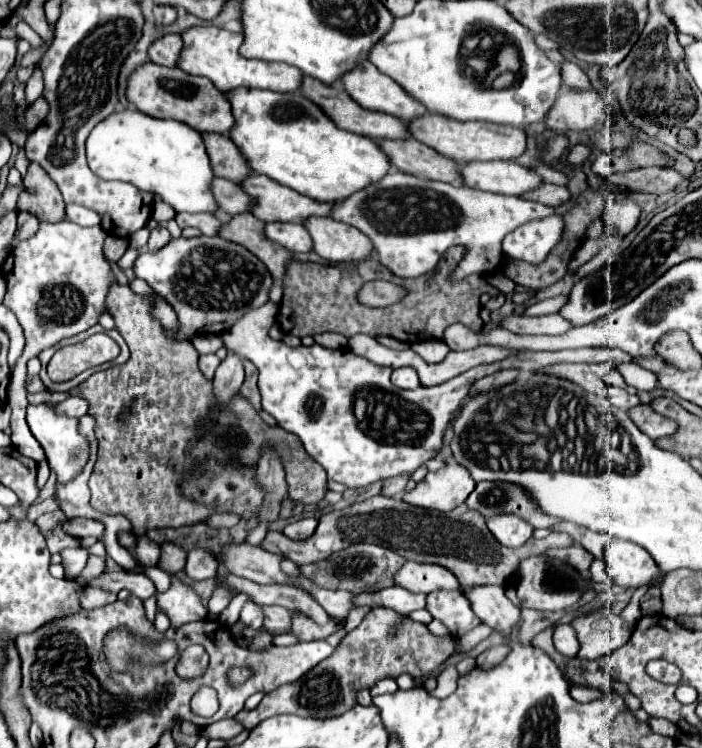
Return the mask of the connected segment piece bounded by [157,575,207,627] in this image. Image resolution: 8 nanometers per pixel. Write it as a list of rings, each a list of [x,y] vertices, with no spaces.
[[[175,575],[171,577],[171,587],[165,593],[157,593],[157,607],[167,613],[173,627],[207,617],[201,595]]]

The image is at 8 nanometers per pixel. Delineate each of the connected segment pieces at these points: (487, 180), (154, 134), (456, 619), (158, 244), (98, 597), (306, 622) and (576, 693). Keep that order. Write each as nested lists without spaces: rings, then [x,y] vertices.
[[[515,161],[465,163],[461,165],[461,177],[467,187],[501,195],[525,195],[545,183],[537,171],[521,167]]]
[[[137,109],[109,115],[87,137],[89,169],[101,179],[127,181],[163,197],[177,213],[215,213],[219,203],[211,193],[215,179],[201,133],[171,119],[153,119]]]
[[[435,591],[427,595],[427,611],[439,619],[453,637],[463,637],[481,621],[461,591]]]
[[[157,225],[155,229],[151,229],[151,237],[149,237],[149,243],[147,243],[147,251],[155,253],[155,251],[163,249],[163,247],[165,247],[169,241],[171,241],[171,235],[169,235],[169,231],[167,231],[165,227]]]
[[[89,589],[83,593],[83,607],[85,609],[97,609],[107,604],[111,604],[117,600],[117,594],[99,589]]]
[[[295,613],[295,621],[291,627],[291,633],[299,639],[299,641],[313,641],[313,639],[327,639],[331,633],[335,633],[337,629],[341,629],[343,623],[331,619],[325,627],[313,623],[309,617]]]
[[[571,687],[571,697],[577,701],[591,701],[591,699],[601,697],[601,695],[603,693],[599,689],[593,689],[593,687]]]

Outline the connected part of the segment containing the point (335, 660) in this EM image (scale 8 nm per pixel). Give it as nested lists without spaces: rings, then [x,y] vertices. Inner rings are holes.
[[[373,607],[365,619],[345,635],[339,643],[335,653],[321,661],[317,667],[307,671],[293,683],[285,683],[275,691],[267,693],[259,707],[253,711],[241,711],[235,715],[237,721],[243,723],[247,731],[255,729],[267,717],[279,713],[291,713],[299,717],[315,717],[315,719],[329,719],[339,717],[357,705],[357,691],[371,689],[381,679],[397,679],[403,673],[411,677],[427,677],[431,675],[441,663],[445,663],[453,655],[453,641],[451,637],[435,637],[427,625],[415,623],[409,617],[403,619],[395,635],[389,635],[391,625],[397,621],[397,613],[385,607]]]

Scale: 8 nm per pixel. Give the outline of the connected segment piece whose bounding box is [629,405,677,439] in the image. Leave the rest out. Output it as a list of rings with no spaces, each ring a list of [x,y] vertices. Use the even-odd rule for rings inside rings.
[[[637,405],[637,407],[633,407],[631,413],[629,413],[629,417],[651,439],[669,435],[669,433],[673,433],[677,429],[677,425],[675,425],[673,419],[667,419],[667,417],[661,417],[657,413],[653,413],[649,405]]]

